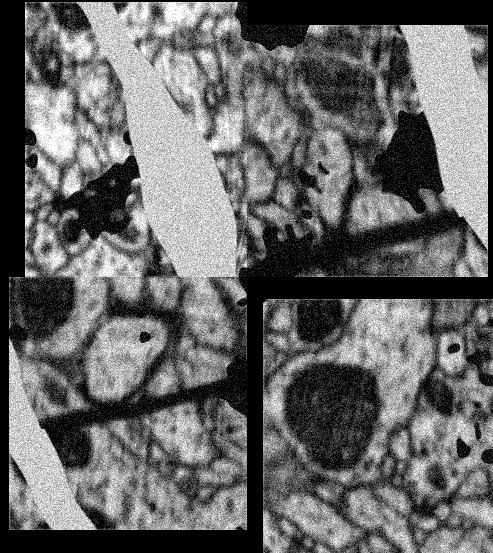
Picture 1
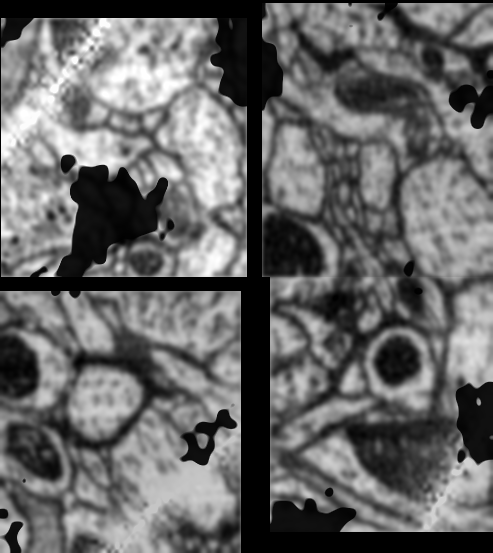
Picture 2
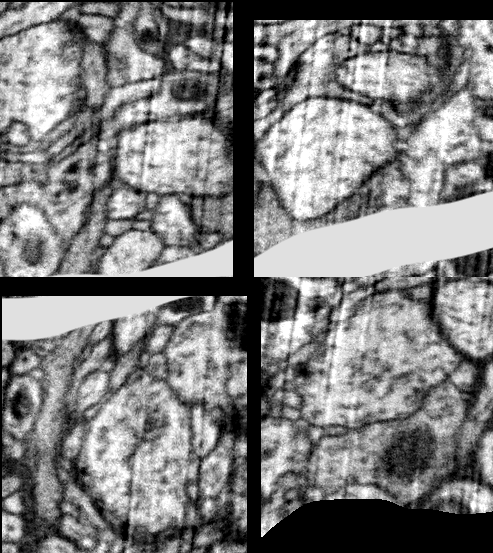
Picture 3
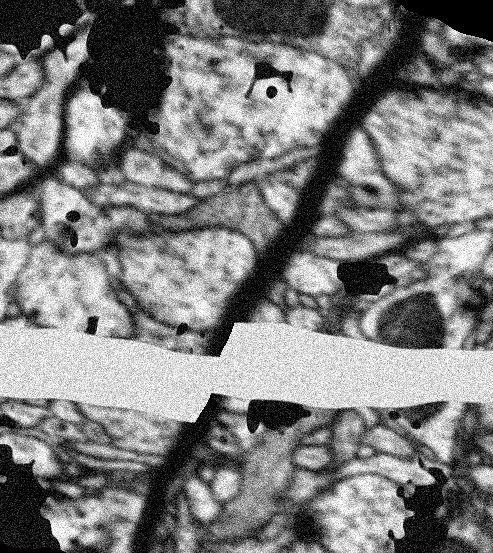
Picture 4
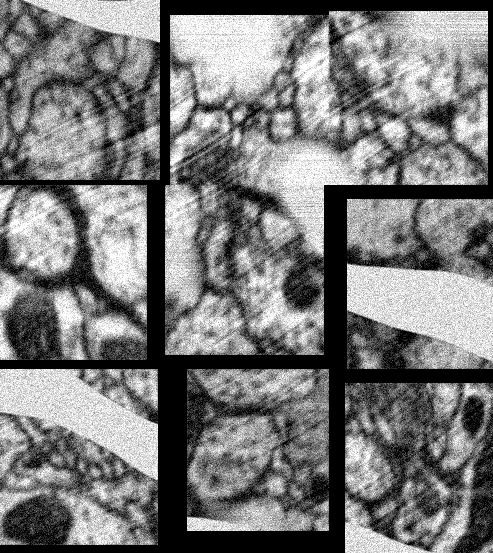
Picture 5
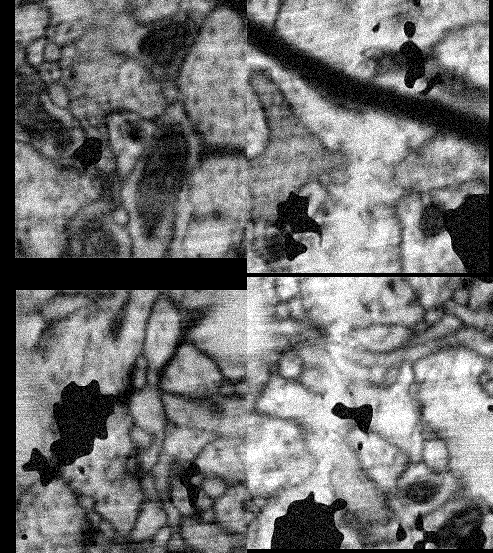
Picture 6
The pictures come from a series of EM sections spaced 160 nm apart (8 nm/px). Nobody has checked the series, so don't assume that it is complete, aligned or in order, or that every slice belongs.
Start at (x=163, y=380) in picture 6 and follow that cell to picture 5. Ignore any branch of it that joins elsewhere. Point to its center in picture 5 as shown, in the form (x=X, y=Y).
(x=1, y=443)

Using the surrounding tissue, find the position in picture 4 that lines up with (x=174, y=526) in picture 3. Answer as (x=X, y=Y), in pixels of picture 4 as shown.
(x=427, y=87)

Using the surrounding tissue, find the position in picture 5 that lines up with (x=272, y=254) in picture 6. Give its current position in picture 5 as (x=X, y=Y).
(x=317, y=483)

